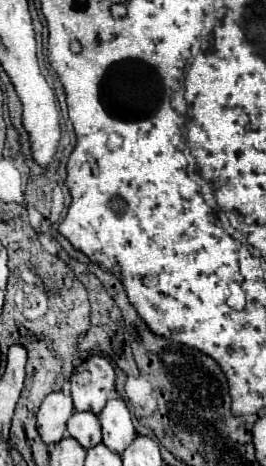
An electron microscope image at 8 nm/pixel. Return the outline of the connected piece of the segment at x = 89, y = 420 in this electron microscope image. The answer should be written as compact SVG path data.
M75 411L67 423L67 431L75 437L85 449L97 445L101 441L101 423L99 415L91 411Z

